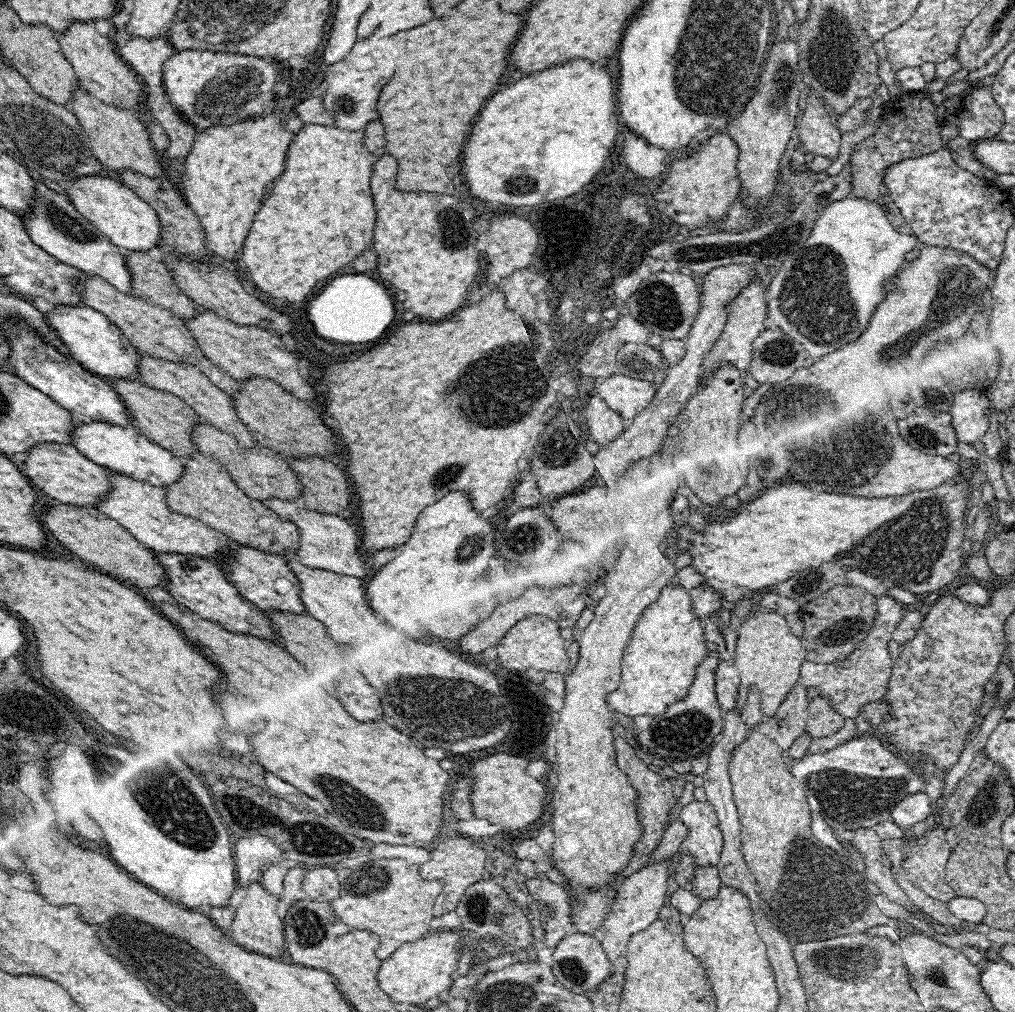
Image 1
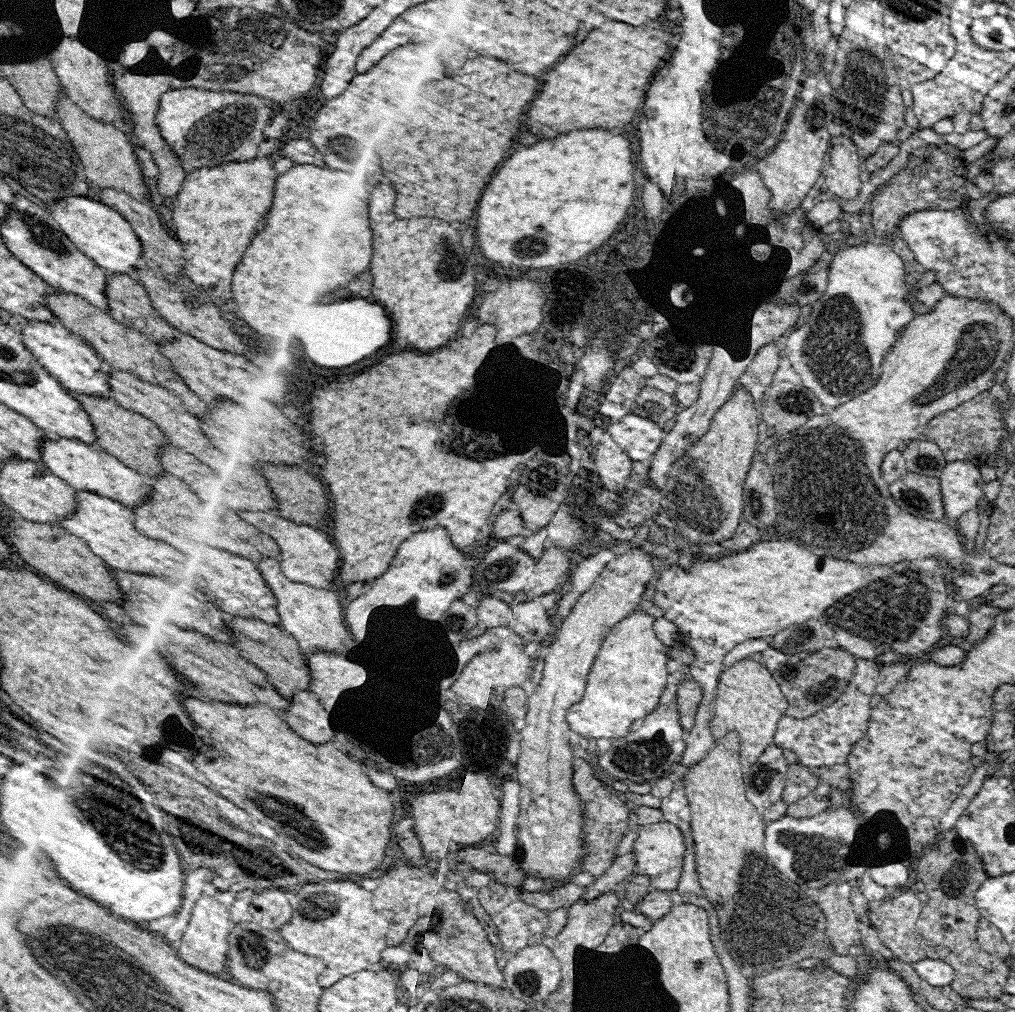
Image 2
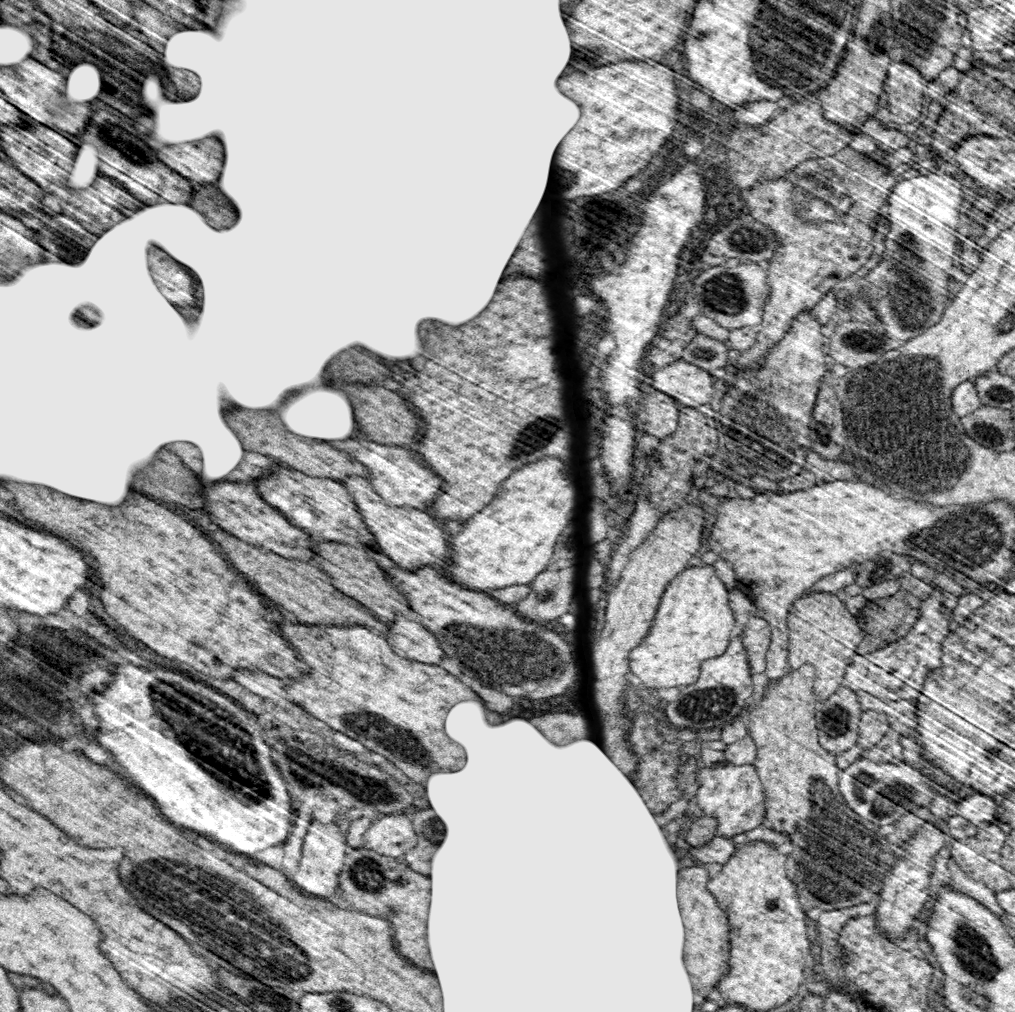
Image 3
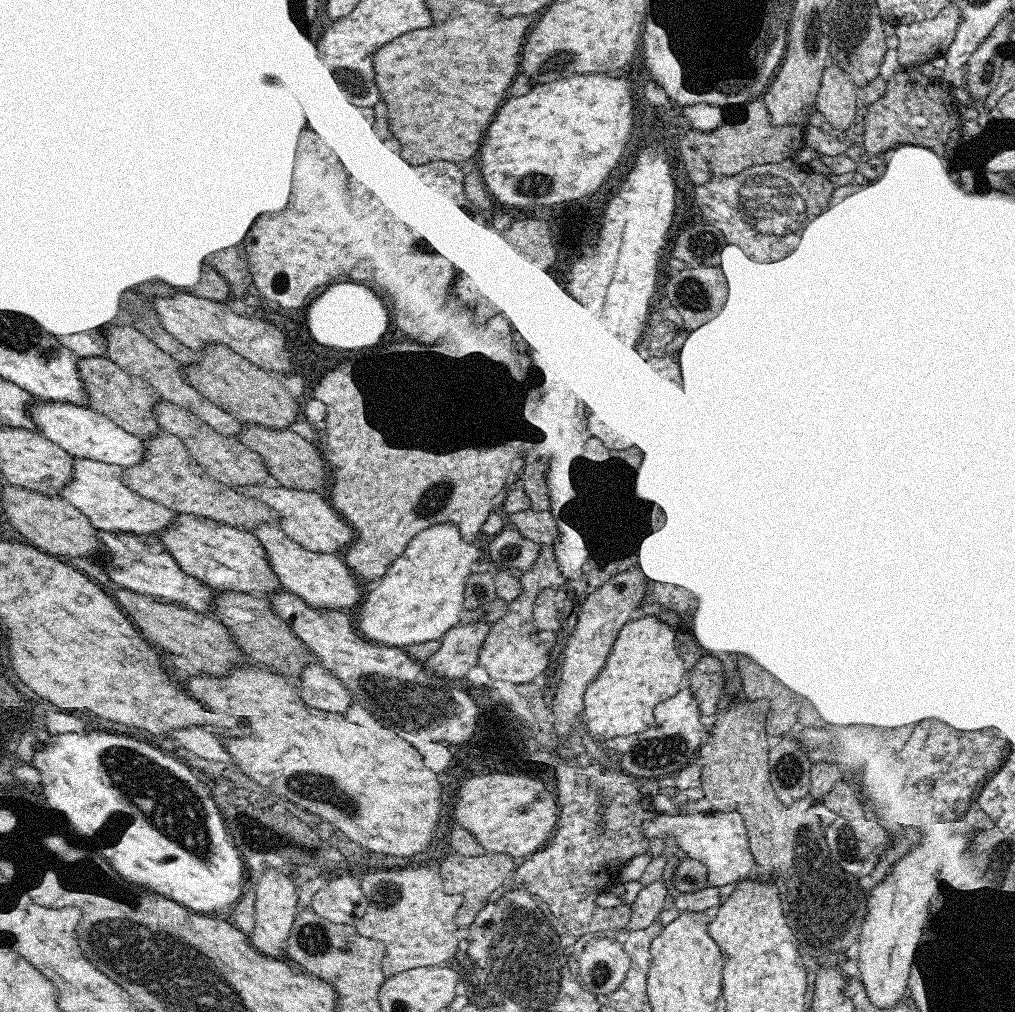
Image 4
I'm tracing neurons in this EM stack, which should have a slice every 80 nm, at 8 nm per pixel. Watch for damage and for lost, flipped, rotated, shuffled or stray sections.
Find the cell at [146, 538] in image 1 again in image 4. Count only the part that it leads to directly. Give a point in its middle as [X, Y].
[96, 488]

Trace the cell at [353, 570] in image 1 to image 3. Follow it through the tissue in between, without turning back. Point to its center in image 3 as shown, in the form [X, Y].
[401, 482]

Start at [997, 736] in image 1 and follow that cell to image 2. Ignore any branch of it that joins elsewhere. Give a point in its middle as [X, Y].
[991, 823]

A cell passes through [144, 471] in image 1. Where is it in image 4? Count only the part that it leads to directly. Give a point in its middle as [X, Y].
[82, 432]

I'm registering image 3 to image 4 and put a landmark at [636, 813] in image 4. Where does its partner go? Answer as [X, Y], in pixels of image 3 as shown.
[640, 764]

